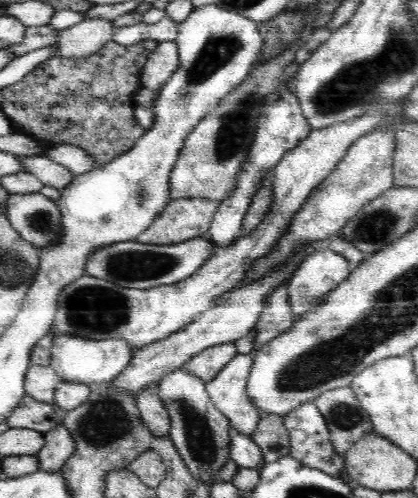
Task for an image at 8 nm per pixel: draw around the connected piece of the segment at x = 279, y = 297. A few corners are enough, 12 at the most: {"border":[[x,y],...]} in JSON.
{"border":[[288,287],[264,300],[253,340],[258,349],[292,328]]}

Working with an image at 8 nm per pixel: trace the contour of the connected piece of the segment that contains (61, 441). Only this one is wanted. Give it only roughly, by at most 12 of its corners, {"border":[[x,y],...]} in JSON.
{"border":[[60,421],[44,433],[40,472],[60,472],[75,440]]}

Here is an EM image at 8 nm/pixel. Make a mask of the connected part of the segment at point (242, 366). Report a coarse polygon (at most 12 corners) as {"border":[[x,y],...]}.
{"border":[[252,355],[236,356],[205,384],[230,426],[250,437],[261,419],[248,398]]}

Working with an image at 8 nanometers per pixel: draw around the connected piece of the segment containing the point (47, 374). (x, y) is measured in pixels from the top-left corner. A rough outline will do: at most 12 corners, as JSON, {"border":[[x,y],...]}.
{"border":[[31,364],[26,395],[54,404],[60,377],[49,364]]}

